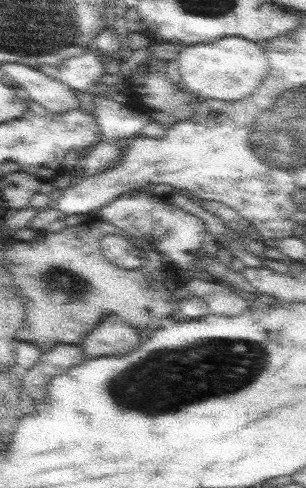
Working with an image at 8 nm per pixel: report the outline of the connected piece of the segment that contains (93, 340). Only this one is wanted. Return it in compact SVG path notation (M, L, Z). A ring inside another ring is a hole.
M107 318L99 328L95 328L82 343L83 350L91 358L125 354L141 344L139 330L121 318Z

